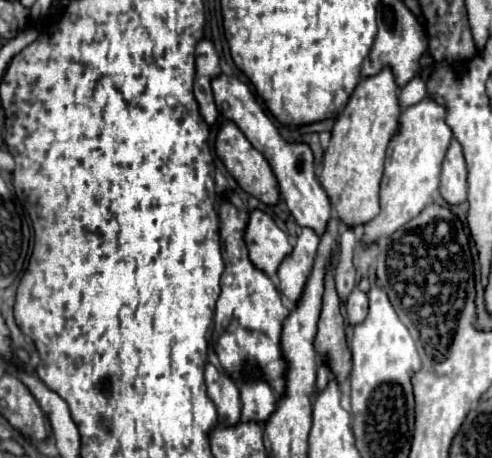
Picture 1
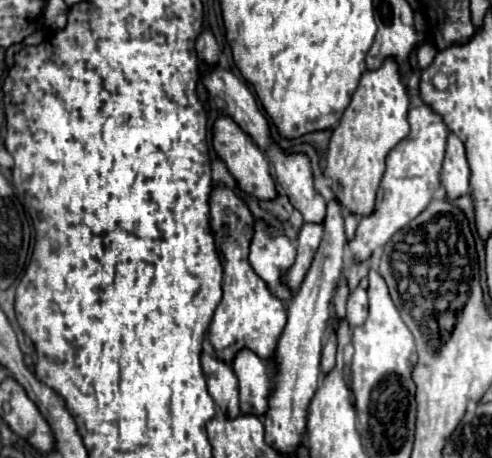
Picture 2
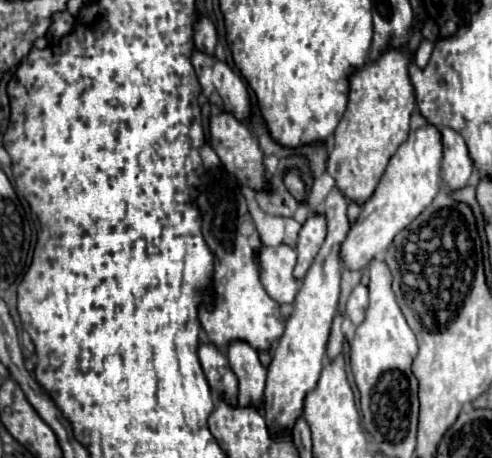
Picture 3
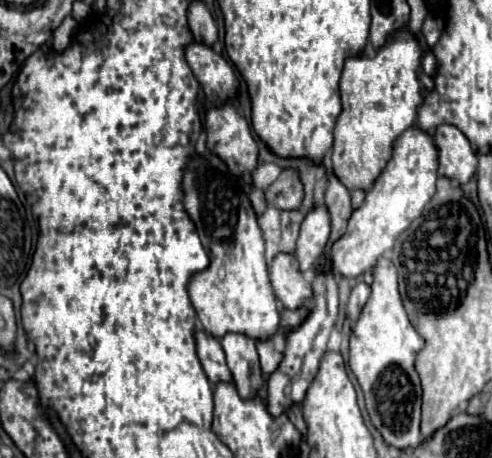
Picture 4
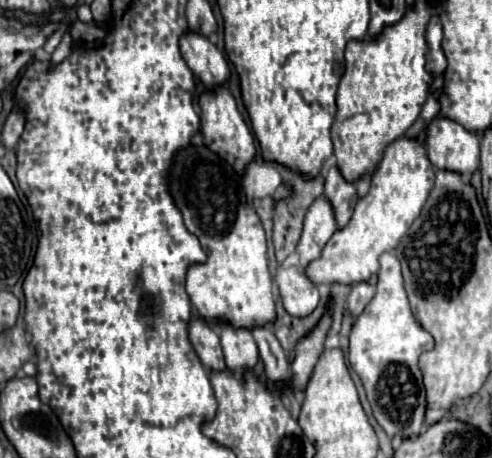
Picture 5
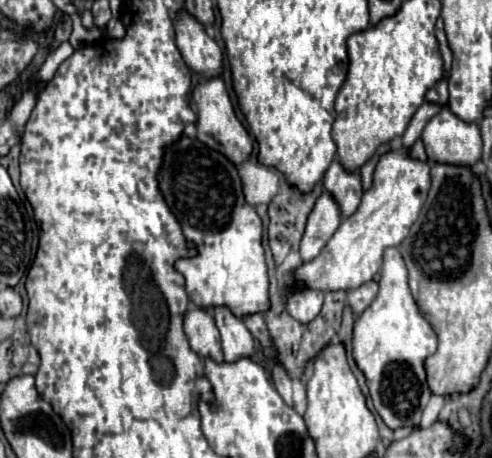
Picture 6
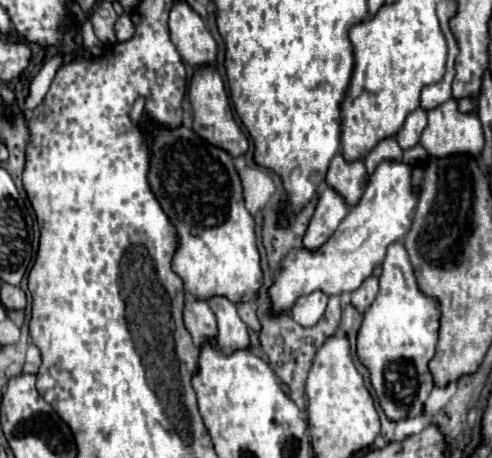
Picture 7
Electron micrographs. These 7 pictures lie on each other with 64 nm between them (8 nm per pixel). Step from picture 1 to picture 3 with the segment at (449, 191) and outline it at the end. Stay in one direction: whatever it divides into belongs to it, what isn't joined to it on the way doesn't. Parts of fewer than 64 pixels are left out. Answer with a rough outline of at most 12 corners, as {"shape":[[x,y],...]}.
{"shape":[[442,128],[440,176],[452,190],[464,188],[474,172],[464,138]]}

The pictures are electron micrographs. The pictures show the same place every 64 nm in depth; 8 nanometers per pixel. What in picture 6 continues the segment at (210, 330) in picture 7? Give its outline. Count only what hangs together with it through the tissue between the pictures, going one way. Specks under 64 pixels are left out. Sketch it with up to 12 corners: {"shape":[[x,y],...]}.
{"shape":[[188,308],[184,332],[194,352],[222,362],[220,332],[206,308]]}

